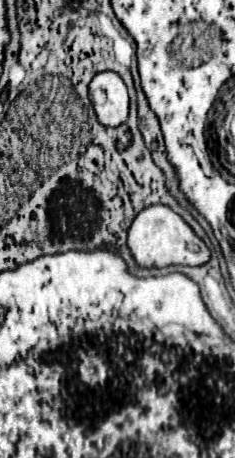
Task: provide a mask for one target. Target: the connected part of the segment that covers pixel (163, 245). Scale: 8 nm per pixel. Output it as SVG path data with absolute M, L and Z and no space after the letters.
M151 205L143 209L129 231L127 245L141 267L167 267L167 265L191 265L199 267L211 259L207 245L195 235L195 231L167 205Z

